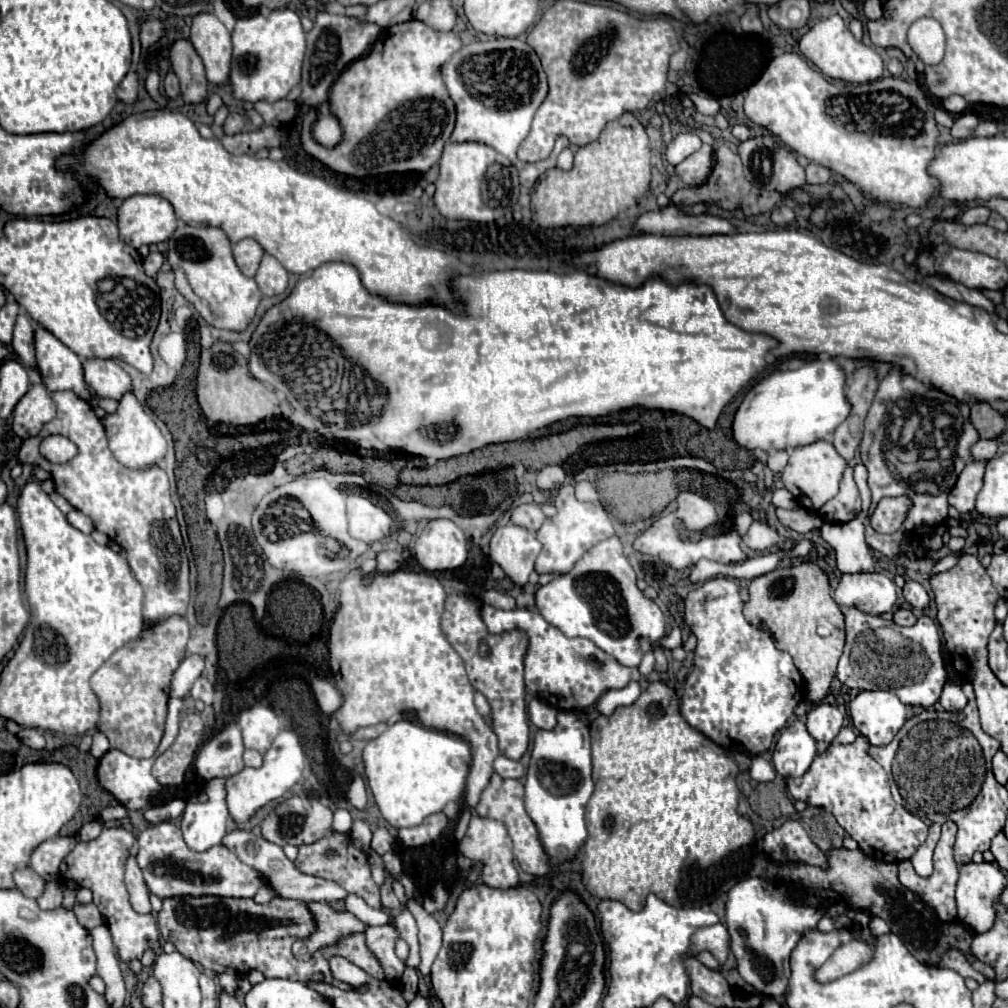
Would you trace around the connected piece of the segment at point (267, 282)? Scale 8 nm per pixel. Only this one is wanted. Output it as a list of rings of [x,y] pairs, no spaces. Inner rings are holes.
[[[264,255],[262,265],[254,279],[258,281],[258,287],[262,289],[262,295],[266,297],[280,295],[288,287],[288,271],[270,255]]]

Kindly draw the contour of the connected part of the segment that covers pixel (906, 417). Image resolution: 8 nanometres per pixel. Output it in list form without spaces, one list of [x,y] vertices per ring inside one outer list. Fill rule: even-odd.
[[[892,367],[890,373],[880,381],[874,403],[868,411],[864,423],[864,437],[860,443],[862,463],[868,467],[868,487],[872,491],[872,505],[868,517],[864,521],[866,527],[866,543],[880,551],[882,555],[896,559],[900,551],[900,541],[906,533],[914,529],[914,525],[940,525],[948,521],[948,495],[956,485],[958,475],[972,459],[970,449],[980,439],[976,427],[970,423],[970,407],[958,403],[956,399],[944,395],[938,389],[926,387],[912,375],[904,375],[900,367]],[[906,445],[922,445],[918,447],[918,455],[912,461],[902,461],[904,453],[908,453]],[[906,495],[910,499],[910,511],[902,523],[902,529],[892,535],[876,533],[870,527],[870,515],[876,509],[878,501],[884,497],[900,497]]]

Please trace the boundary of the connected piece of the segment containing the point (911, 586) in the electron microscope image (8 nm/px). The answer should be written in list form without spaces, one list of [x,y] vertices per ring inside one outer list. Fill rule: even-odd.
[[[906,581],[906,585],[902,587],[902,591],[904,591],[904,599],[906,599],[914,609],[924,609],[924,607],[928,607],[930,597],[928,597],[926,589],[924,589],[920,583],[916,583],[916,581]]]

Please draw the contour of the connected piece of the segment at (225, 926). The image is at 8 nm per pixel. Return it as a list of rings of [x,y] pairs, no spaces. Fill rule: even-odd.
[[[166,897],[162,911],[158,913],[160,935],[164,941],[176,945],[176,951],[192,961],[200,963],[206,971],[244,975],[252,969],[264,977],[282,977],[306,983],[308,979],[326,981],[346,989],[344,983],[336,981],[328,969],[332,955],[342,955],[376,979],[384,979],[384,967],[378,957],[368,949],[364,933],[352,933],[346,939],[330,947],[322,947],[314,957],[304,963],[292,955],[292,943],[306,939],[316,931],[316,919],[308,909],[306,901],[274,897],[272,901],[258,905],[254,899],[228,899],[228,897]],[[244,971],[244,973],[242,973]]]

